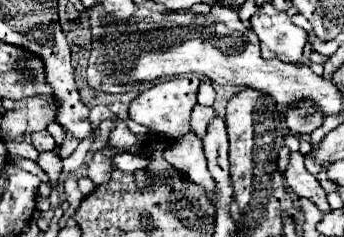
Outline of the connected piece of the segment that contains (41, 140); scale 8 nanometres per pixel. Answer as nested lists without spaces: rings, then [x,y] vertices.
[[[44,129],[44,131],[38,131],[38,133],[32,133],[32,143],[34,147],[42,153],[42,151],[52,151],[56,147],[56,141],[54,137]]]

